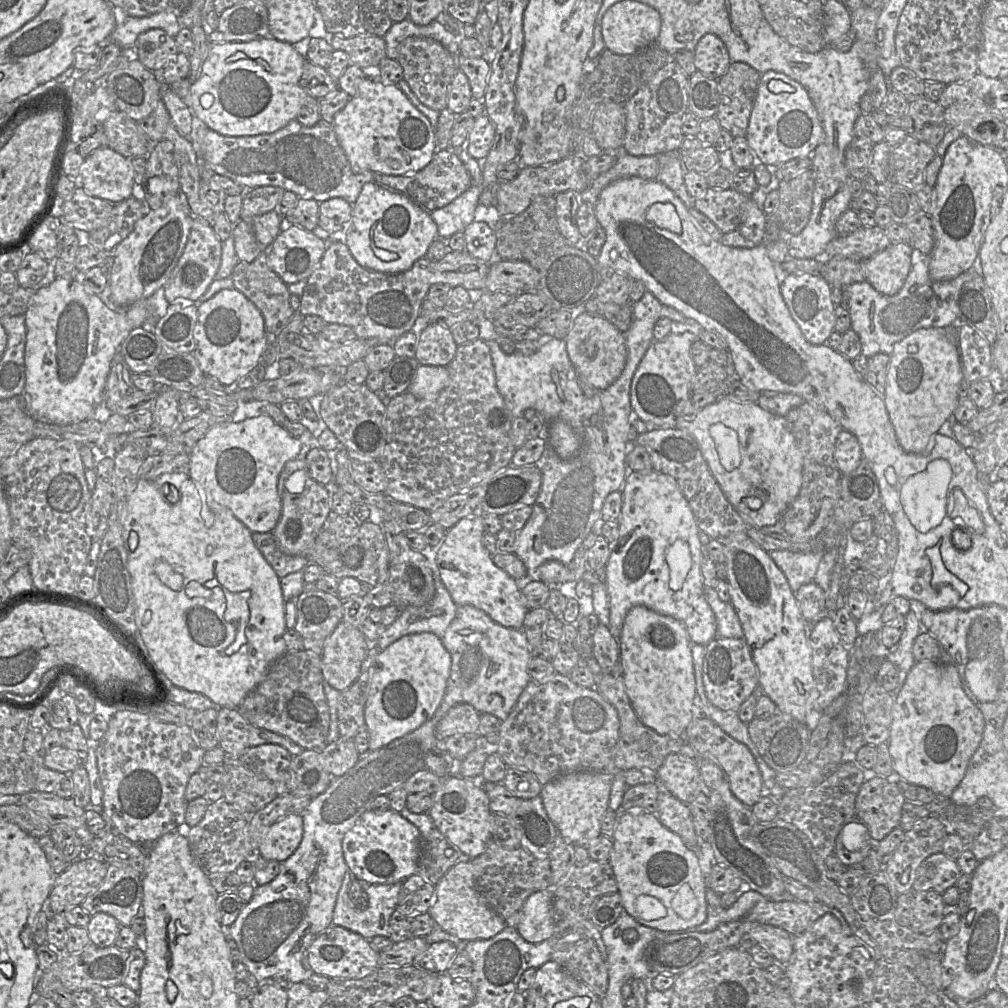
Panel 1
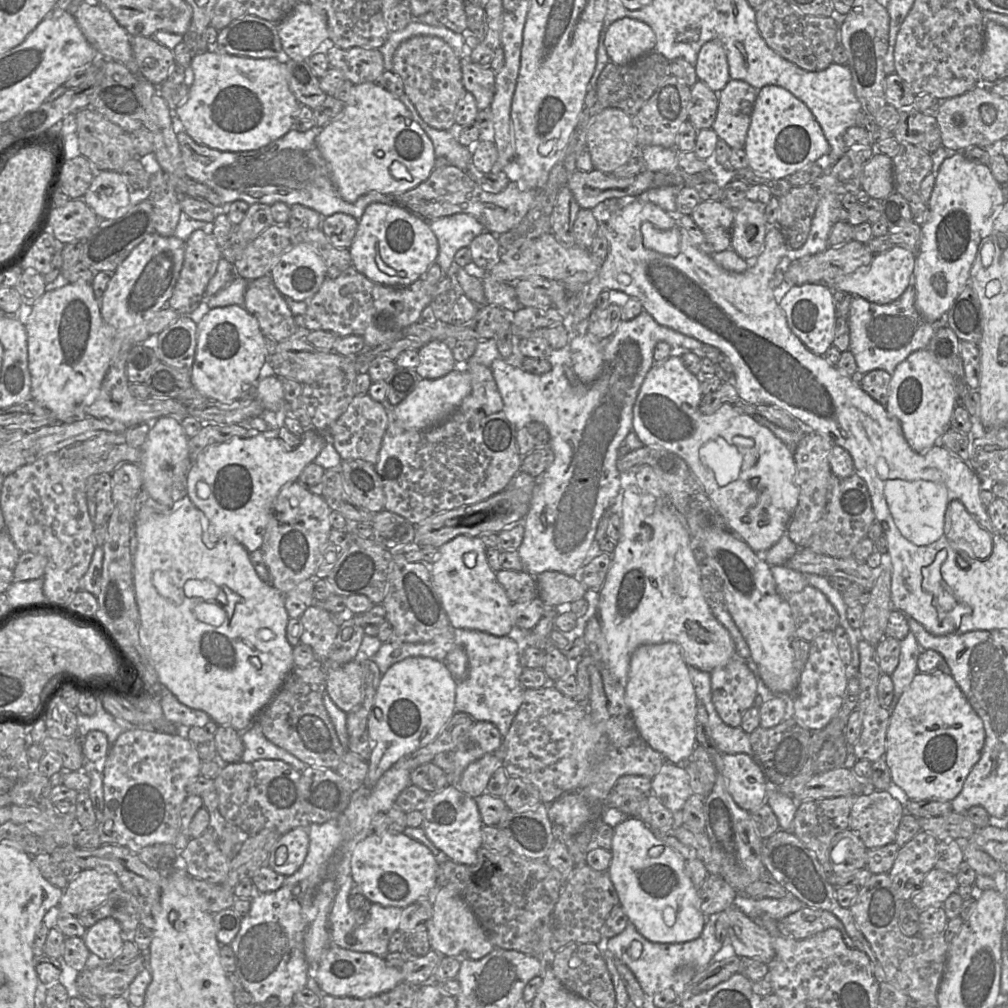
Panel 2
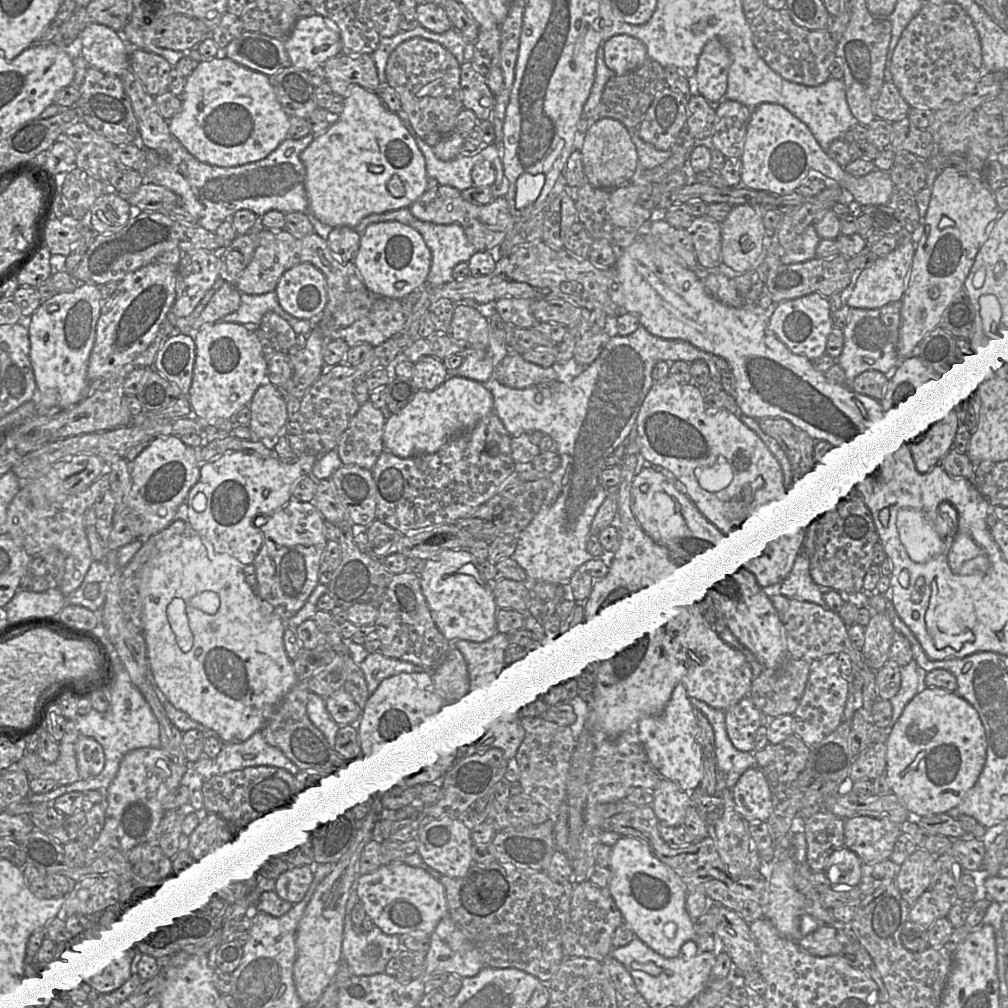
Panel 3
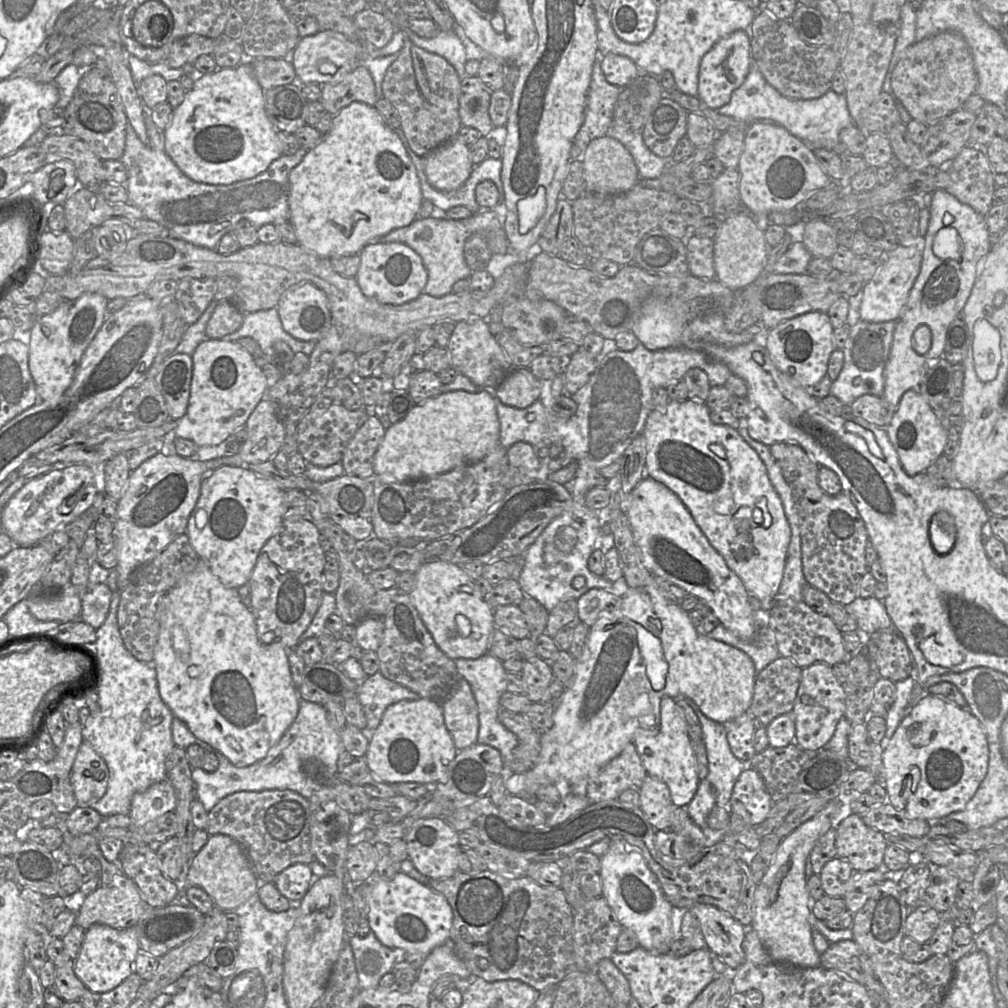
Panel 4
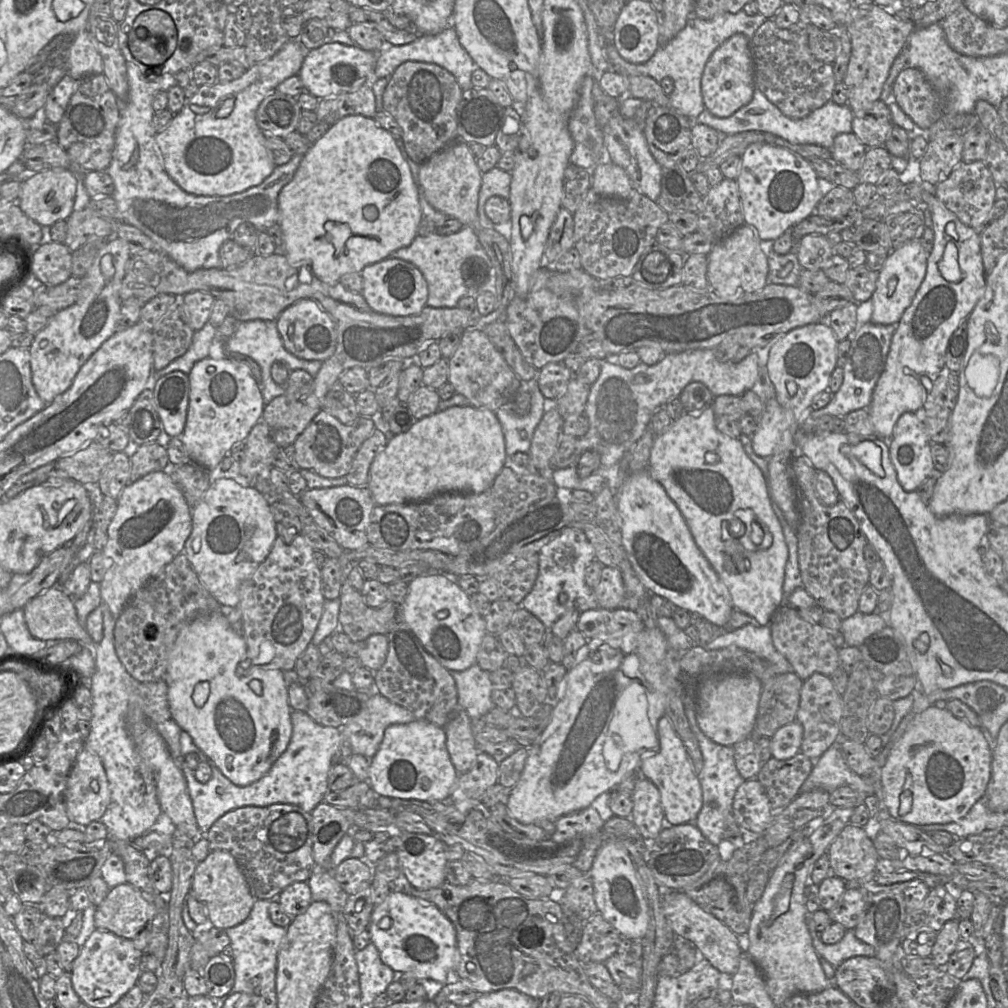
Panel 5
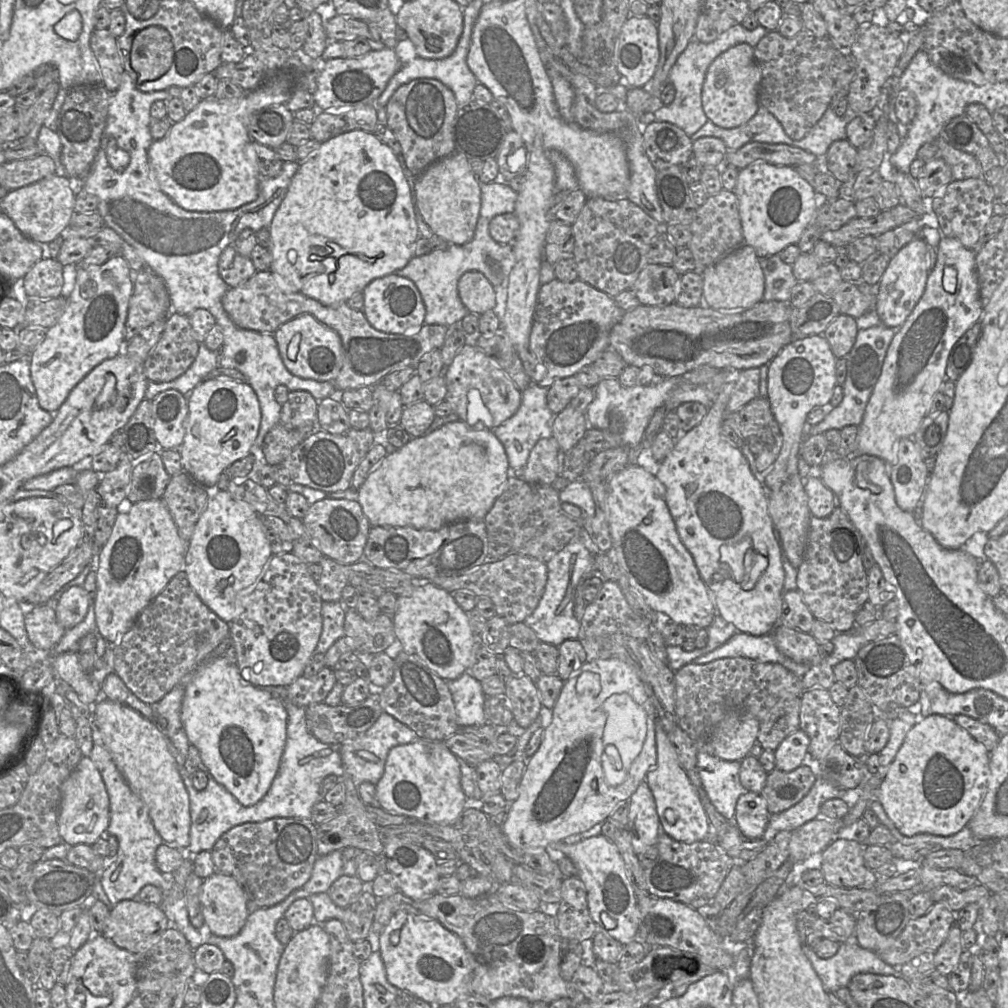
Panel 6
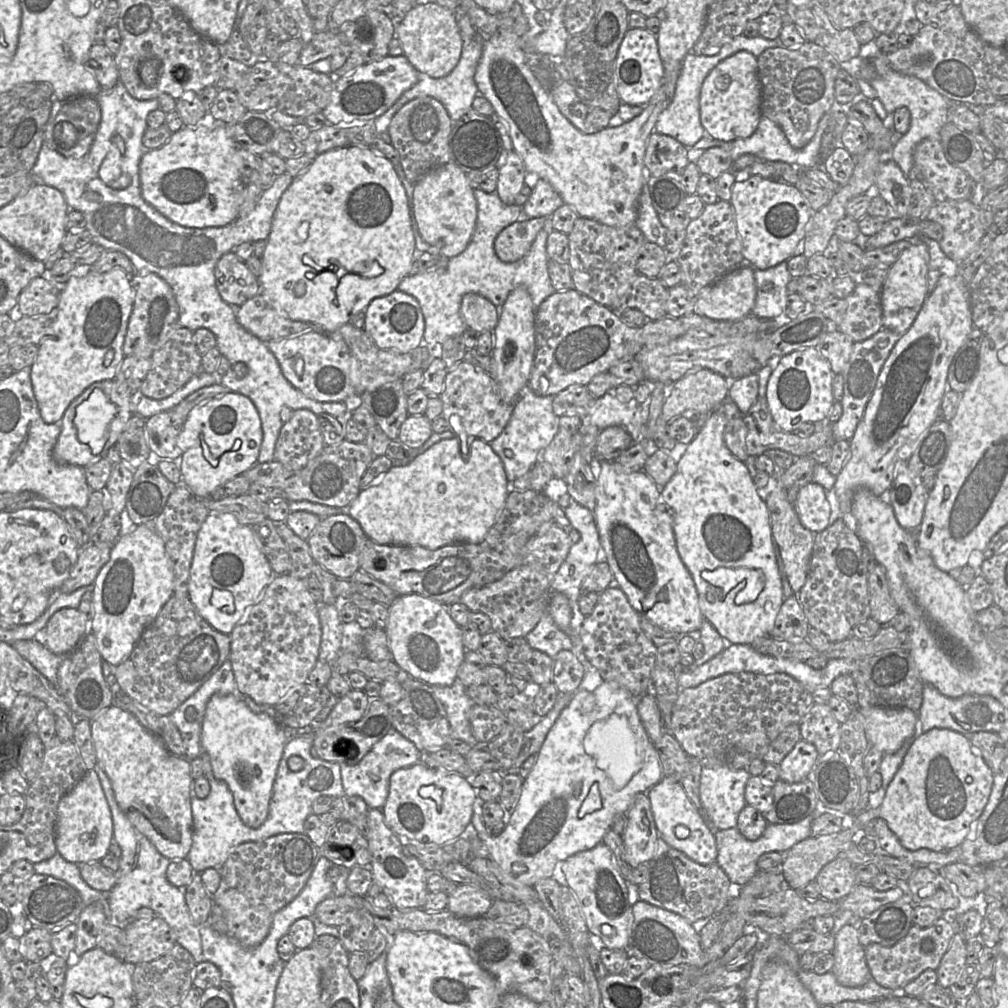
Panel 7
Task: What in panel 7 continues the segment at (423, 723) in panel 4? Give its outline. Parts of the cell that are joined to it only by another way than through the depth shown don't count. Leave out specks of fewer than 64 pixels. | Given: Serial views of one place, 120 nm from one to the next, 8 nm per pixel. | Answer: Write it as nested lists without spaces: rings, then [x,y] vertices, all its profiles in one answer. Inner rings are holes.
[[[419,761],[392,773],[389,794],[382,810],[387,825],[399,838],[443,844],[471,829],[476,797],[471,778],[433,769]]]

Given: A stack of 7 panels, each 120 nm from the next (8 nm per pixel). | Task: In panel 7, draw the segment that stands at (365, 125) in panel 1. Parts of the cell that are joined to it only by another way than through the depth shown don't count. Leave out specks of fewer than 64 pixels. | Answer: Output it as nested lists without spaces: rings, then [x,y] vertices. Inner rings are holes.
[[[348,146],[329,150],[318,155],[306,172],[293,178],[279,200],[273,215],[267,245],[261,257],[260,293],[266,302],[282,316],[294,321],[316,324],[325,333],[332,334],[344,324],[349,323],[354,314],[365,310],[374,298],[388,295],[398,288],[402,279],[409,274],[414,250],[415,237],[406,191],[391,162],[384,156],[371,151],[369,147]]]

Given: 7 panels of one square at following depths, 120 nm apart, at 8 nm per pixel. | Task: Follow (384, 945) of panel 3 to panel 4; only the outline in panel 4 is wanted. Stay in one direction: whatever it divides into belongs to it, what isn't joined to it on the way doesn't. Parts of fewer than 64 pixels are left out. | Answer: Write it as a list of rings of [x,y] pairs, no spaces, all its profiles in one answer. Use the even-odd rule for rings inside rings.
[[[370,931],[367,936],[357,934],[349,938],[360,991],[379,986],[383,975],[392,971],[395,964],[394,949],[384,946]]]

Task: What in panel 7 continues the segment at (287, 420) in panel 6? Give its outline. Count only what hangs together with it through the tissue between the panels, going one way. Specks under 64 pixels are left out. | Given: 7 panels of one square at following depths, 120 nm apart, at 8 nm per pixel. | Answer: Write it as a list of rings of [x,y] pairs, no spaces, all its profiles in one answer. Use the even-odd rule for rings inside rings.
[[[298,409],[292,412],[289,421],[282,424],[274,460],[289,470],[298,471],[316,458],[323,448],[317,415],[308,409]]]

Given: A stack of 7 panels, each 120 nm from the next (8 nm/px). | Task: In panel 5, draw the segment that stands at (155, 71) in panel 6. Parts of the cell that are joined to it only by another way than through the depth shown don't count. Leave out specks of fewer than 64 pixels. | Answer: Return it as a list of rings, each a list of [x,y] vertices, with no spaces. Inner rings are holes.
[[[149,9],[137,16],[129,33],[130,52],[137,61],[162,67],[176,45],[177,29],[168,13]]]

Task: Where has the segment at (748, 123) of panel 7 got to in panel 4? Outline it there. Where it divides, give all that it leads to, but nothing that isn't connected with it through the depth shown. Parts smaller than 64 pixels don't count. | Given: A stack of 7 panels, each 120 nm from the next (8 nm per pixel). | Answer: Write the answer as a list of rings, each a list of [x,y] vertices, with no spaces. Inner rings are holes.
[[[737,30],[721,38],[702,58],[699,69],[698,97],[713,110],[727,104],[732,93],[745,81],[752,63],[749,36]]]

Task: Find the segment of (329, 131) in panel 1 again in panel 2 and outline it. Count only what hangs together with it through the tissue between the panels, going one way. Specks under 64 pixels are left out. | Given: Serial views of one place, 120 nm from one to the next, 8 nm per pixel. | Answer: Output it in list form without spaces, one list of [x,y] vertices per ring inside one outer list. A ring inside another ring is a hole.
[[[314,126],[305,132],[294,129],[270,144],[251,151],[220,151],[195,142],[185,131],[177,132],[186,176],[207,185],[224,204],[242,200],[249,205],[272,205],[284,202],[289,206],[301,204],[318,212],[322,217],[345,213],[357,221],[371,203],[398,206],[391,194],[371,191],[353,203],[343,200],[333,182],[329,166],[316,145],[322,128]]]

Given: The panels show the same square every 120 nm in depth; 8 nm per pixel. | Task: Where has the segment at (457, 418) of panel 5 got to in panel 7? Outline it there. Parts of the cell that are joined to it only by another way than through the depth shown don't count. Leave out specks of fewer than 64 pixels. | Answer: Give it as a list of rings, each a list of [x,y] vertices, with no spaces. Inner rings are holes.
[[[456,435],[438,441],[405,466],[392,466],[381,478],[360,491],[349,508],[349,514],[363,529],[367,538],[381,545],[418,545],[438,549],[448,544],[480,544],[495,524],[507,498],[510,485],[502,460],[491,445],[474,439],[468,453],[462,454]]]

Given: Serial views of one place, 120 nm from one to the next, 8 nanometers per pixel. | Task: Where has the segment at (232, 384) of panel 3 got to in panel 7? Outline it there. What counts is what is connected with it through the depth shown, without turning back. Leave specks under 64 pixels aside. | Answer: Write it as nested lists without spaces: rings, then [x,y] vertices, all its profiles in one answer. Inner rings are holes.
[[[229,391],[195,406],[182,427],[177,443],[182,450],[181,480],[197,498],[209,498],[217,487],[258,463],[262,443],[259,413],[248,397]]]

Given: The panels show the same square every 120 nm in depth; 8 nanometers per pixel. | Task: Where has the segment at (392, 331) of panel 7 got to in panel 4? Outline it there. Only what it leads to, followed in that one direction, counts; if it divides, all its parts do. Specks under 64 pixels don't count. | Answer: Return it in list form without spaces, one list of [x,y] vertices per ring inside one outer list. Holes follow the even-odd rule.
[[[377,239],[360,252],[356,275],[358,286],[364,296],[381,304],[400,305],[416,299],[423,293],[427,278],[427,270],[421,257],[403,243],[384,243]]]

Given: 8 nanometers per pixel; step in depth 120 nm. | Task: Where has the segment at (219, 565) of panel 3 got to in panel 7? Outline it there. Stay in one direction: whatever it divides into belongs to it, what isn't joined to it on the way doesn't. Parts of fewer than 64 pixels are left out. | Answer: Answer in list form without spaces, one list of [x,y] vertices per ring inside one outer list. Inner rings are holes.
[[[214,694],[208,701],[203,722],[202,722],[201,746],[202,746],[203,752],[205,752],[206,754],[210,756],[214,776],[218,780],[223,781],[227,784],[228,788],[230,789],[230,791],[232,792],[234,796],[234,804],[235,804],[236,811],[239,817],[241,818],[242,822],[248,827],[251,827],[251,828],[260,827],[265,822],[268,816],[270,801],[272,797],[272,790],[273,790],[278,766],[279,766],[279,763],[282,758],[282,754],[287,742],[288,742],[288,733],[283,727],[281,727],[276,722],[276,720],[271,714],[271,710],[260,712],[260,713],[254,713],[253,711],[249,709],[249,707],[246,705],[243,698],[239,696],[239,694],[227,694],[227,695]]]

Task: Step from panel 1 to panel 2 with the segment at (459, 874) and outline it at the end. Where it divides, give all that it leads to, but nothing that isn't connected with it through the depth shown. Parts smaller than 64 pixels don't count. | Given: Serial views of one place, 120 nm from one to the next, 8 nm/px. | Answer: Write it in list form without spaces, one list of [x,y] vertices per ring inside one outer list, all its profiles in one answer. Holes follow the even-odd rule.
[[[446,882],[435,896],[433,916],[428,923],[428,933],[431,949],[442,956],[480,960],[494,949],[472,910],[459,896],[453,885]]]

